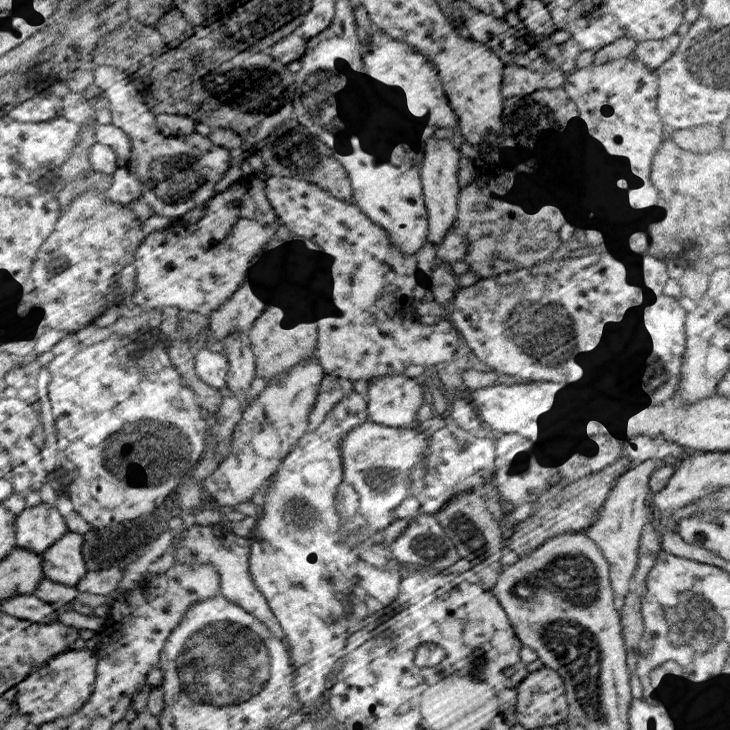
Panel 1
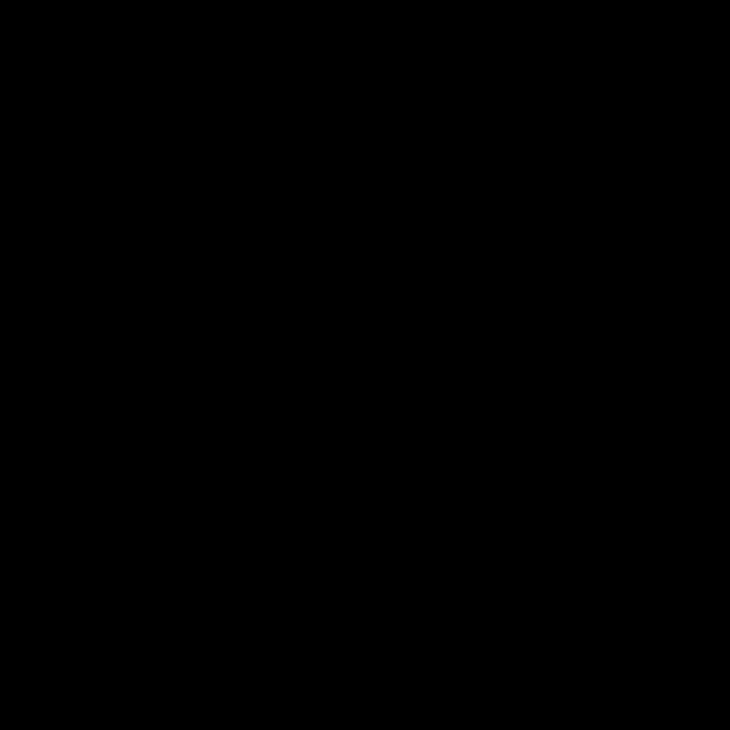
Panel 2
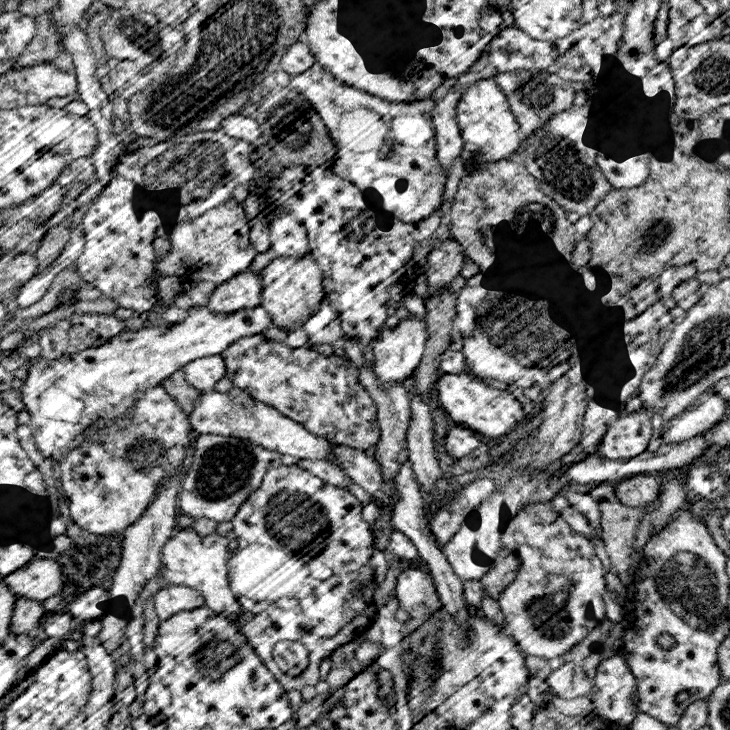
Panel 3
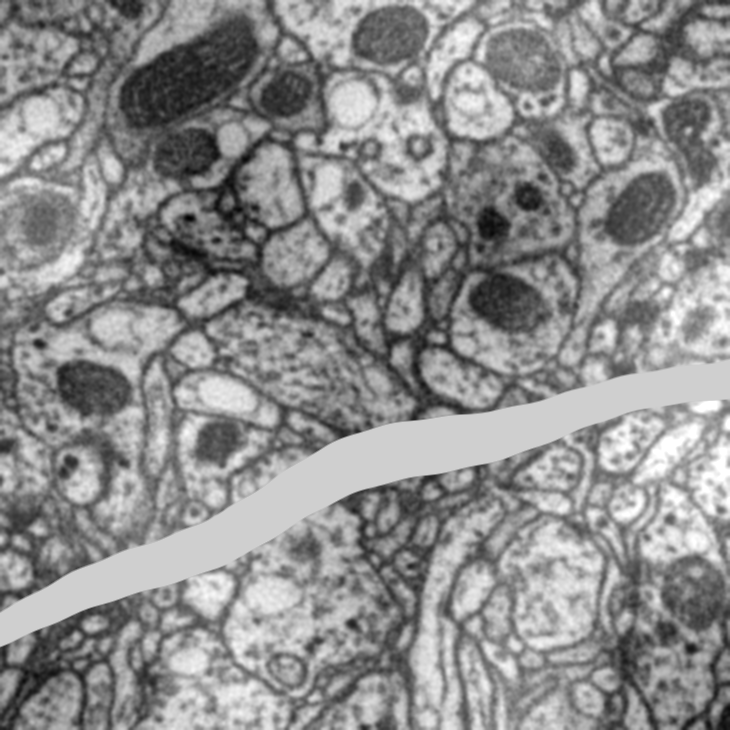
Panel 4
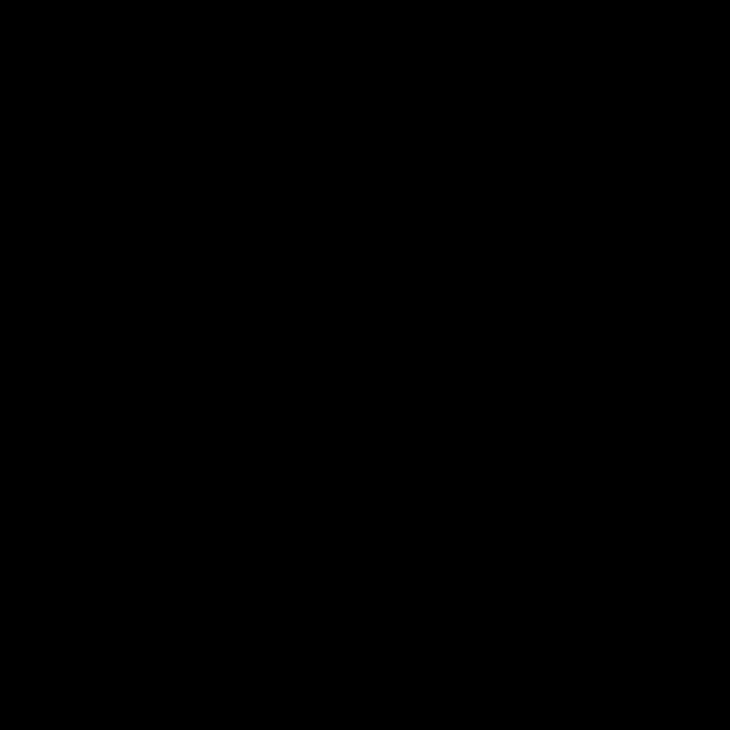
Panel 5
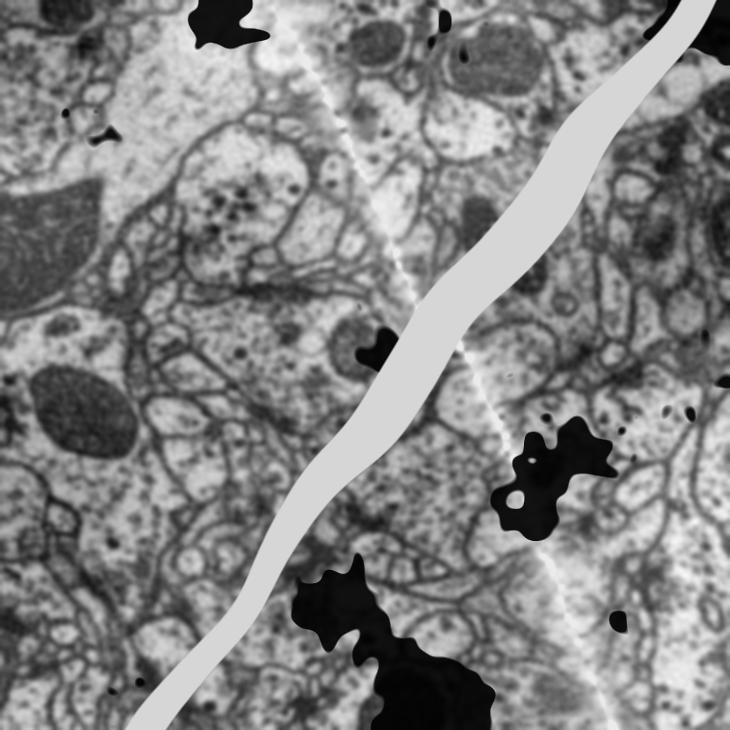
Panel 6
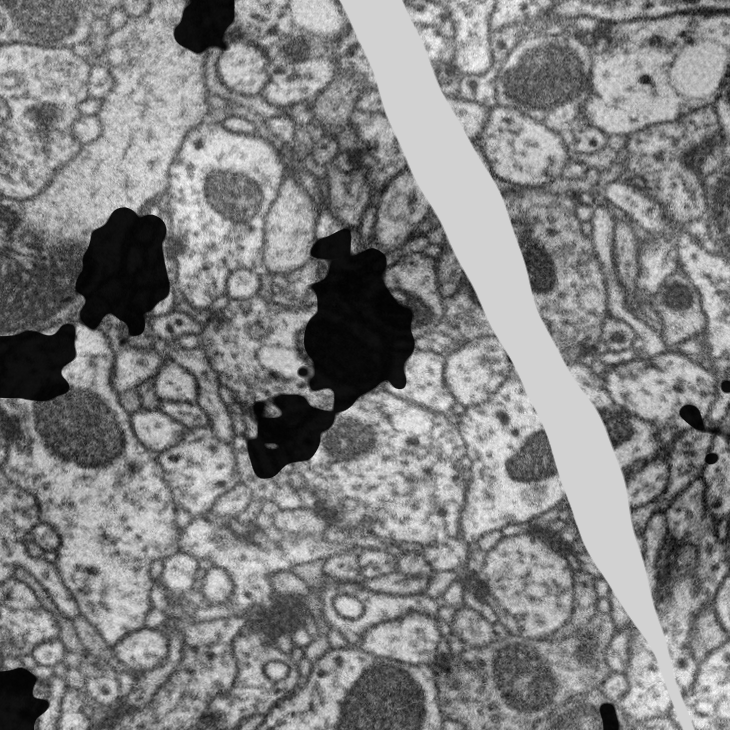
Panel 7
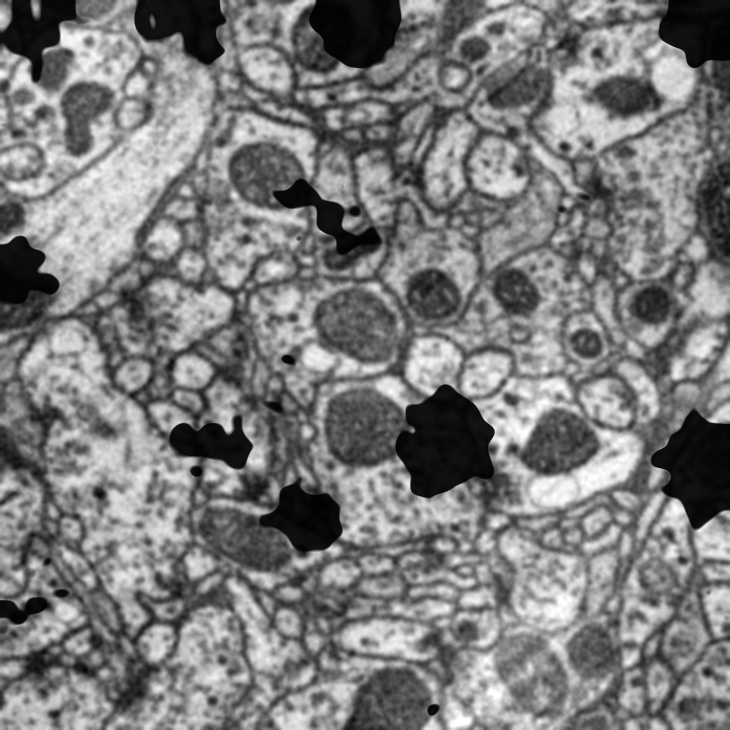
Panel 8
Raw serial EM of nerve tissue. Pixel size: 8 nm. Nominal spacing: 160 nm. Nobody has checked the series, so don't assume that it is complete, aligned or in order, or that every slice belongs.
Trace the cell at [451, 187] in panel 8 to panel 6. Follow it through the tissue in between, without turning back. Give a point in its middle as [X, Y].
[397, 198]

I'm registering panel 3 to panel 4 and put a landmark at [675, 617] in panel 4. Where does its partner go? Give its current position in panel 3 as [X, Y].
[671, 604]

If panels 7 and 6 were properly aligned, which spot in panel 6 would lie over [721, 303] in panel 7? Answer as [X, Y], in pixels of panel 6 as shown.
[718, 315]

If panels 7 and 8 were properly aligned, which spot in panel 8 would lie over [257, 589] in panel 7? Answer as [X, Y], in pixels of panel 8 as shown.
[269, 583]

